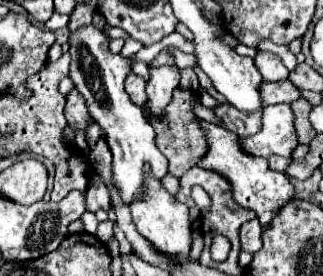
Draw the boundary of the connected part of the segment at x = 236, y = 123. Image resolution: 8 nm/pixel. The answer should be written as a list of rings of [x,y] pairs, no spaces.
[[[221,104],[215,108],[215,114],[223,120],[223,128],[227,128],[243,138],[257,134],[262,127],[262,110],[246,114],[230,104]]]

